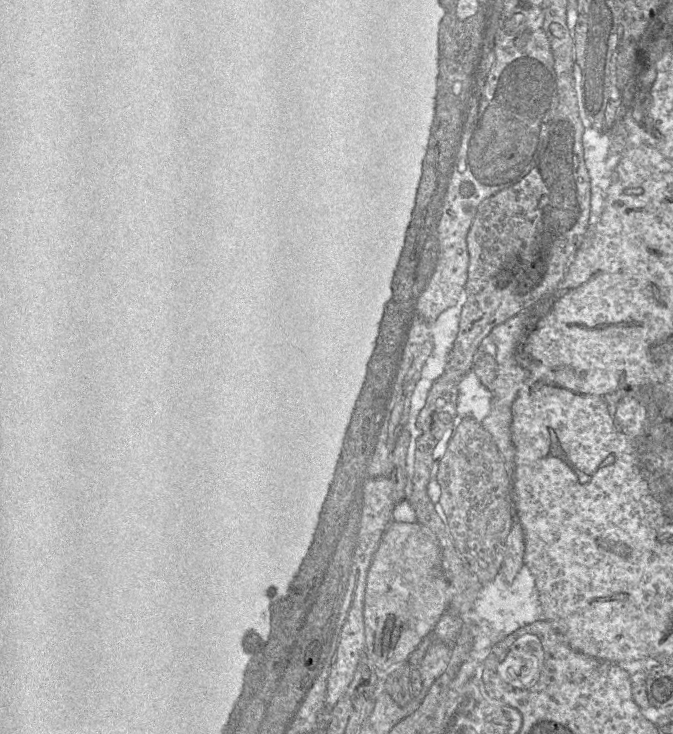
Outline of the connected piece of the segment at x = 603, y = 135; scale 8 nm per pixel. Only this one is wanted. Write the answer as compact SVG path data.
M581 111L580 117L584 126L584 132L582 136L584 160L591 183L591 214L594 216L600 216L607 196L606 191L608 186L611 184L611 176L613 174L613 172L608 169L607 162L608 156L611 155L613 137L611 137L610 132L602 132L592 126L586 114L581 113Z

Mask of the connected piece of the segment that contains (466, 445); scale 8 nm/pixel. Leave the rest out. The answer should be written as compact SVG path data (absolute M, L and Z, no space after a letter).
M465 417L457 425L444 456L439 460L437 480L441 487L440 503L454 544L483 586L492 581L500 571L506 540L513 526L514 511L510 474L492 436L481 422Z

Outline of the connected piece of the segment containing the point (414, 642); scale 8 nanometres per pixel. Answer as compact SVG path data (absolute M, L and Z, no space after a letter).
M392 521L374 554L367 576L364 601L366 653L380 673L407 661L422 639L430 635L449 604L449 584L442 567L441 549L425 526Z

